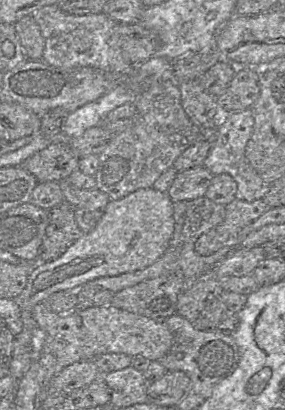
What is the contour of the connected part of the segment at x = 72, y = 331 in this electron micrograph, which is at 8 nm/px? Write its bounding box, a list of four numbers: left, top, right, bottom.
[32,300,173,371]

